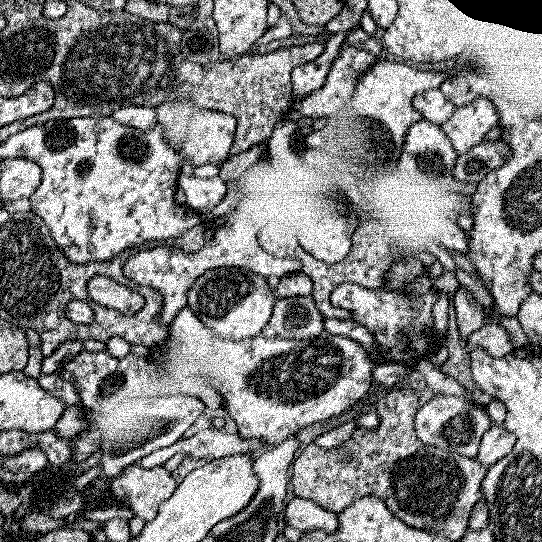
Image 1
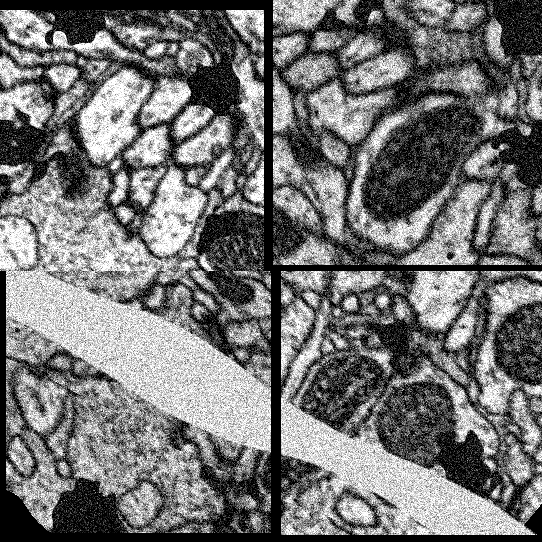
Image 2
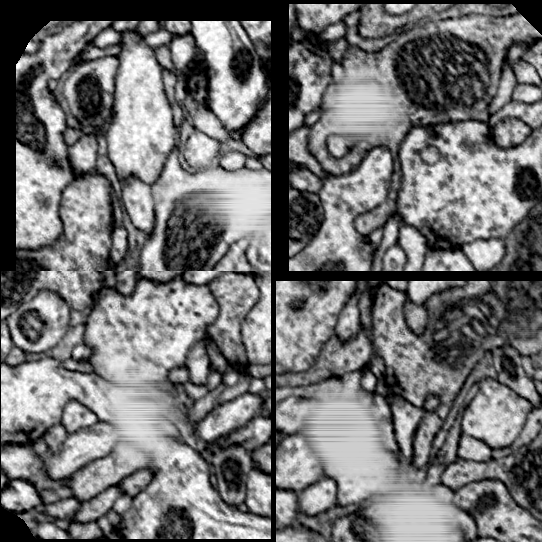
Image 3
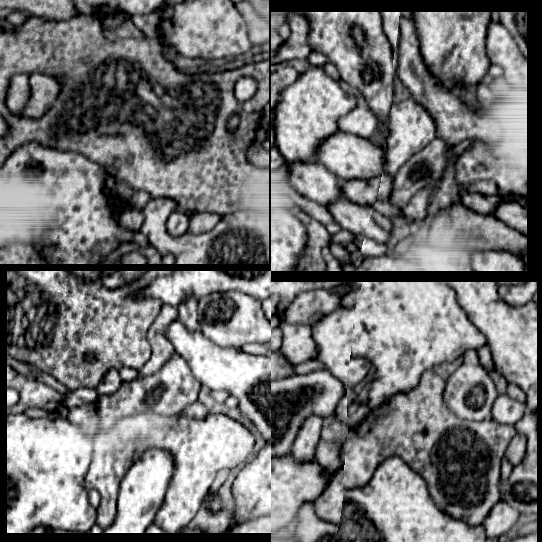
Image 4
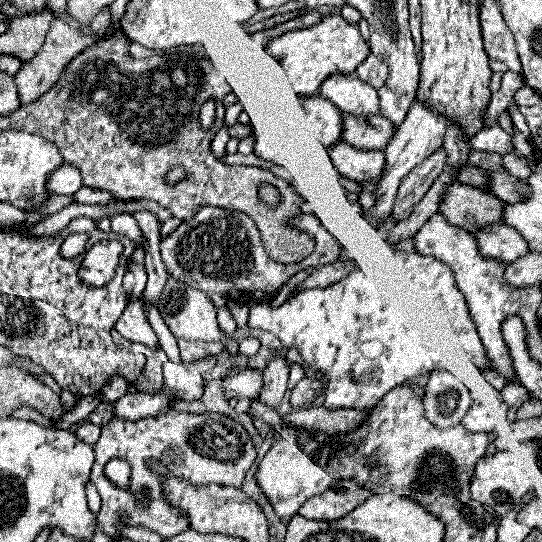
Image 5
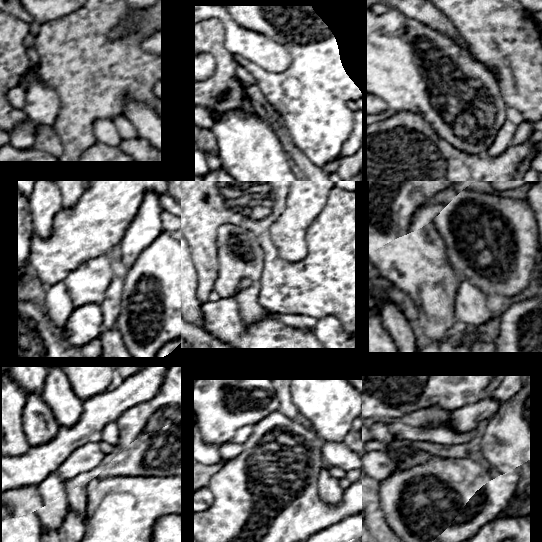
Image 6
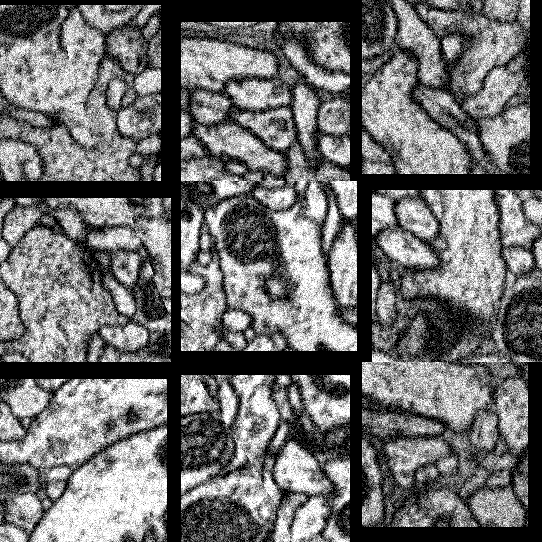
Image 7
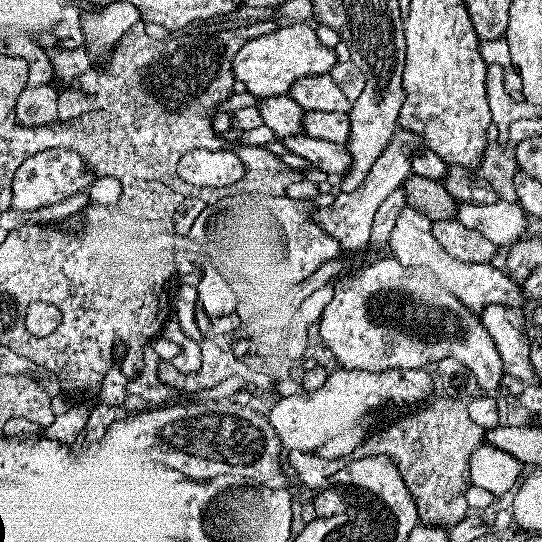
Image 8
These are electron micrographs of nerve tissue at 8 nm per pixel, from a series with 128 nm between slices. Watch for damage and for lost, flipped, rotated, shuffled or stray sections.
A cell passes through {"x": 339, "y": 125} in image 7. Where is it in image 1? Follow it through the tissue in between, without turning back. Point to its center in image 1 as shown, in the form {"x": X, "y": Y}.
{"x": 432, "y": 104}

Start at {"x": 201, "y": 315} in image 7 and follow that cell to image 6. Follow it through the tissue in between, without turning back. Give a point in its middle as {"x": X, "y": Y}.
{"x": 493, "y": 24}

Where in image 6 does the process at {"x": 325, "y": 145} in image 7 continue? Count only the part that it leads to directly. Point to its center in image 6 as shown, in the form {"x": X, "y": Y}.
{"x": 53, "y": 491}

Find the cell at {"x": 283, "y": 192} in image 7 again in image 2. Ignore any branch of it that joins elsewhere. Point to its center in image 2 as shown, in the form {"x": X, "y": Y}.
{"x": 327, "y": 188}

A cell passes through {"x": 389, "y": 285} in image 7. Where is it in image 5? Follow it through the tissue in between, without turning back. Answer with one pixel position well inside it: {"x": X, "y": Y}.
{"x": 422, "y": 178}

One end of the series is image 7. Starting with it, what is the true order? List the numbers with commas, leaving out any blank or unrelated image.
7, 6, 2, 8, 5, 4, 3, 1

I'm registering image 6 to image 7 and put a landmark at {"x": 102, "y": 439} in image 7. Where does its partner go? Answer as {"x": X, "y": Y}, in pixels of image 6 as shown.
{"x": 431, "y": 22}

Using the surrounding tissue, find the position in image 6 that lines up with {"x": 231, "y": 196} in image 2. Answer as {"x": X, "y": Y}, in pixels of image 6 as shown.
{"x": 331, "y": 467}

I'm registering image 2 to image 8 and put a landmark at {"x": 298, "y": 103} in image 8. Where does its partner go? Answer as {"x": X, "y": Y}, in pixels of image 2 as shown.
{"x": 175, "y": 114}

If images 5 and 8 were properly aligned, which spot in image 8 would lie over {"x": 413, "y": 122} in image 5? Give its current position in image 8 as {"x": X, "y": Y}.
{"x": 400, "y": 124}

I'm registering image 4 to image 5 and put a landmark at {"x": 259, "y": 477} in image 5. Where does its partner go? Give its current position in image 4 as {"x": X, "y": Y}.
{"x": 268, "y": 463}

